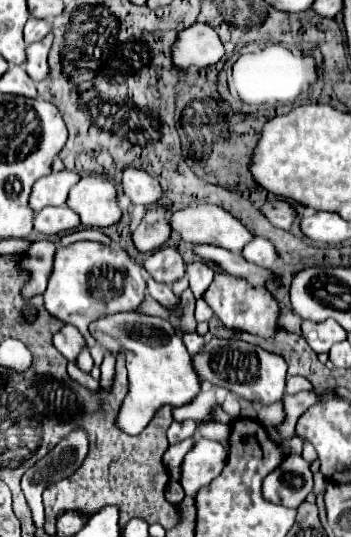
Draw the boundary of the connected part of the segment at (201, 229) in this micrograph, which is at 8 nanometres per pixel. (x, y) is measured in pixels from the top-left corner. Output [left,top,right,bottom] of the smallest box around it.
[170,204,252,254]

